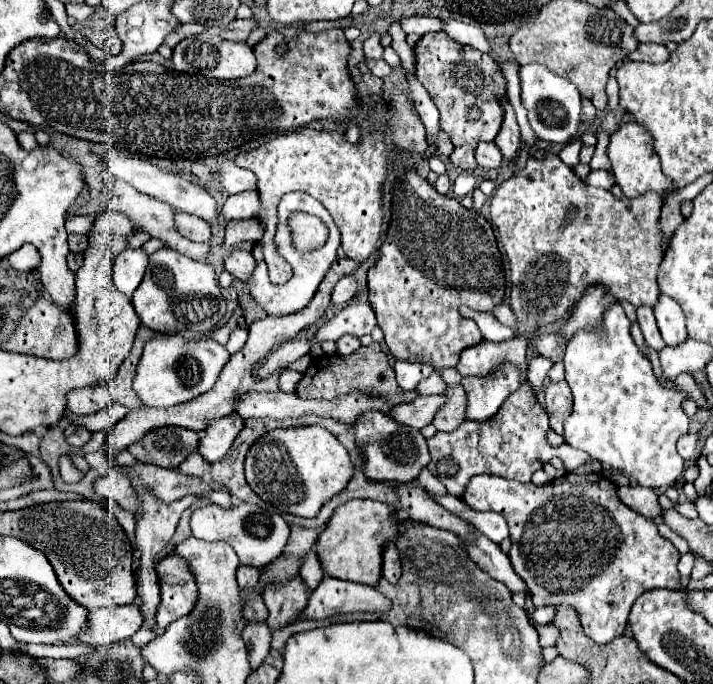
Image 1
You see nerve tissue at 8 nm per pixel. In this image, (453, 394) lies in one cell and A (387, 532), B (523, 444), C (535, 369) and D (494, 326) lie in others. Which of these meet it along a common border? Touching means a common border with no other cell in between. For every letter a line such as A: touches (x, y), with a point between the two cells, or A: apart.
A: apart
B: touches (453, 430)
C: apart
D: apart

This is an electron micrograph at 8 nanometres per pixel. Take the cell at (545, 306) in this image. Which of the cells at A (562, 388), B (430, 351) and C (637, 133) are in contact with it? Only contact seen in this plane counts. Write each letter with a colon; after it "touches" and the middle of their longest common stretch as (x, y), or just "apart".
A: apart
B: touches (495, 231)
C: touches (646, 191)

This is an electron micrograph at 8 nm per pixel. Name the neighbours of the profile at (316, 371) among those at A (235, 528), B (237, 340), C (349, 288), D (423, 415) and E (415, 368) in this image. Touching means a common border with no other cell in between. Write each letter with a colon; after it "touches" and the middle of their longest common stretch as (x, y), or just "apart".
A: apart
B: apart
C: apart
D: touches (406, 402)
E: touches (397, 382)

